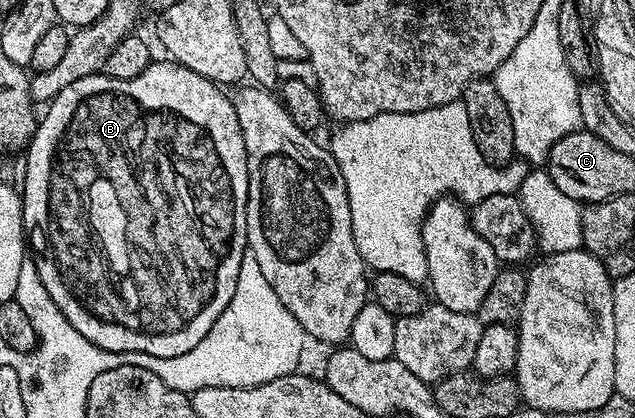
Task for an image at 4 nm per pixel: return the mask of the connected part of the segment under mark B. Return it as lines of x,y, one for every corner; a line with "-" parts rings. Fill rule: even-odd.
161,62
161,76
139,74
137,88
72,88
68,85
47,104
45,116
40,117
33,139
24,153
25,178
21,192
21,217
25,223
27,248
39,270
51,302
59,306
63,318
95,346
108,352
142,352
155,358
175,358
195,350
199,342
215,326
215,318
223,314
231,294
235,294
235,282
239,282
239,266
247,255
247,150
239,126
239,118
233,109
232,99
224,96
222,89
207,78
187,70
187,66
-
73,256
81,260
77,268
85,272
89,264
85,259
102,260
105,269
101,280
105,284
89,284
85,276
73,276

